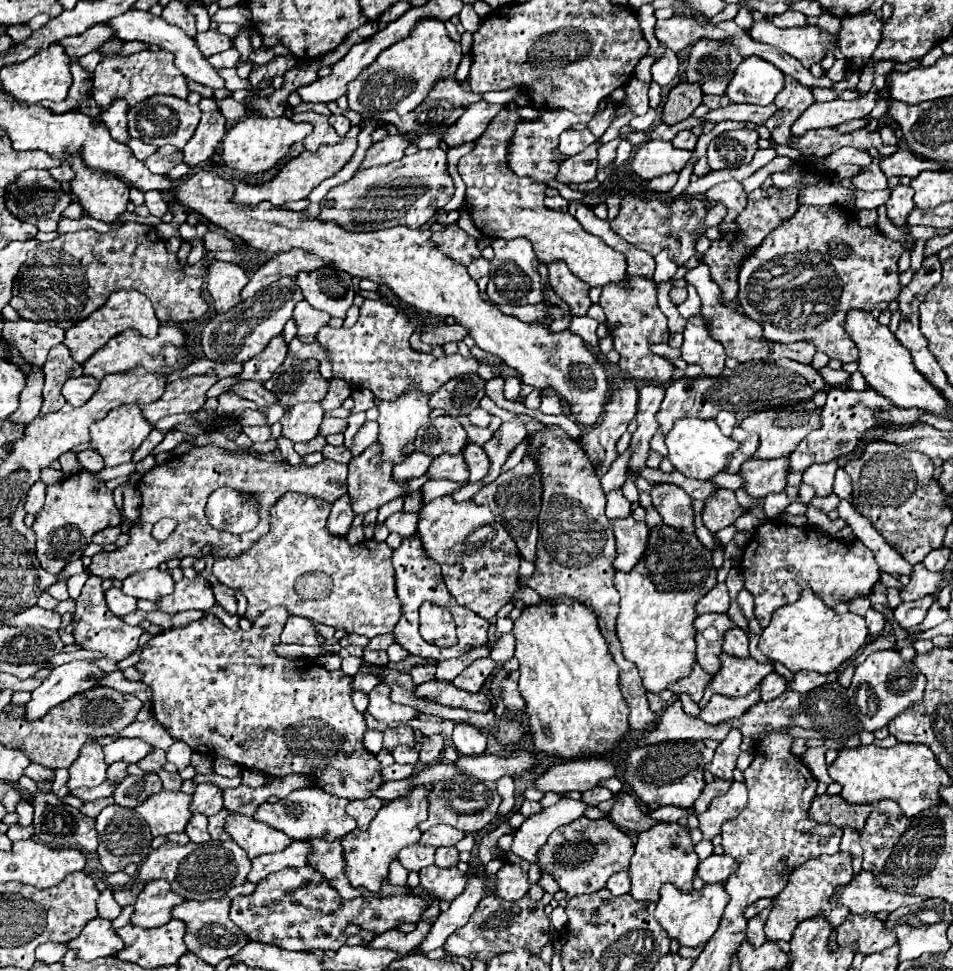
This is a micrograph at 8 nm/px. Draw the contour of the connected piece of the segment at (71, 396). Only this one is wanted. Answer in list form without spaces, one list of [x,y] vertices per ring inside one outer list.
[[[89,376],[71,378],[63,386],[63,396],[69,404],[83,406],[97,392],[97,388],[99,388],[99,382],[95,378],[89,378]]]

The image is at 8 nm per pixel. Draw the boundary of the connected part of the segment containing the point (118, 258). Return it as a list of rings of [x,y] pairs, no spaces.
[[[127,222],[105,234],[79,230],[61,234],[51,242],[41,242],[27,254],[25,264],[17,272],[9,304],[21,318],[47,322],[67,330],[101,308],[113,292],[129,288],[143,292],[153,302],[159,322],[197,320],[209,308],[201,298],[203,278],[187,276],[177,254],[167,252],[165,240],[157,230],[139,222]]]

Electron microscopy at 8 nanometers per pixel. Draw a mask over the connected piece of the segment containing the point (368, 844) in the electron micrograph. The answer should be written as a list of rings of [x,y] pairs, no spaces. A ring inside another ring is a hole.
[[[433,782],[429,784],[419,784],[411,790],[411,794],[403,798],[395,798],[387,802],[377,816],[371,820],[367,830],[355,828],[343,838],[345,846],[345,874],[349,876],[349,882],[353,886],[365,886],[369,892],[377,894],[381,888],[381,880],[389,876],[389,864],[393,858],[397,858],[397,852],[409,844],[419,842],[421,830],[417,828],[419,822],[427,820],[427,808],[429,808],[429,792],[433,790]]]

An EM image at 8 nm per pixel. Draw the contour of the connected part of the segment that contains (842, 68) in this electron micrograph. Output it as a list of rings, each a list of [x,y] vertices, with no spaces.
[[[835,60],[835,64],[825,72],[825,76],[831,80],[831,82],[841,82],[845,80],[845,72],[847,72],[847,60]]]

